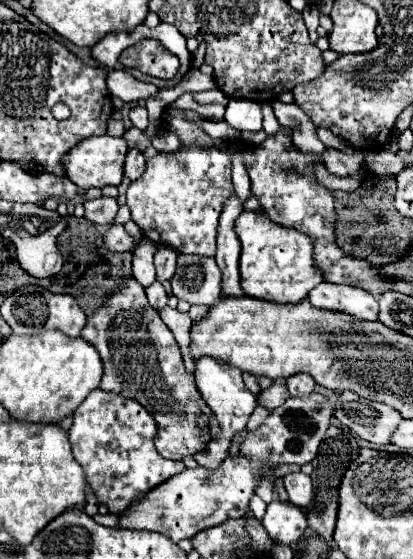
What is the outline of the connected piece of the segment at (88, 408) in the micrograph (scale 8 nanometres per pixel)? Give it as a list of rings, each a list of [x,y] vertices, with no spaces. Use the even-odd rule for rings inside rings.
[[[96,388],[76,408],[74,424],[70,428],[72,454],[82,464],[96,500],[112,514],[122,514],[152,488],[186,468],[184,462],[166,460],[158,454],[154,446],[156,432],[158,426],[152,414],[144,410],[140,402],[124,398],[122,394]]]

